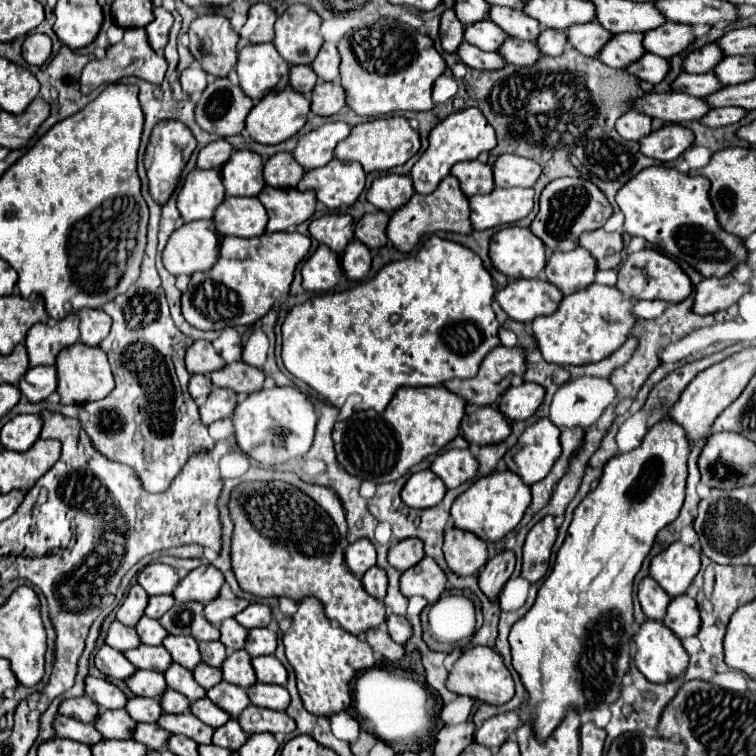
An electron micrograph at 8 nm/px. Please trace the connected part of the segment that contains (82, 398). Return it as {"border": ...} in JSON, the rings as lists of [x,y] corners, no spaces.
{"border":[[[75,342],[69,348],[63,348],[55,362],[57,368],[57,392],[61,396],[61,404],[85,404],[99,398],[105,398],[113,390],[113,374],[107,362],[107,354],[95,346],[85,346],[83,342]]]}

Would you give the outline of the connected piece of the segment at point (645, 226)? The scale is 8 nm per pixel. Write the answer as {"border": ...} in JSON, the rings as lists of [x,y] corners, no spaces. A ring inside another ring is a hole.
{"border":[[[649,166],[617,192],[617,204],[625,216],[623,230],[645,238],[653,248],[687,262],[703,278],[723,278],[747,262],[743,238],[725,232],[709,200],[709,180],[681,174],[667,166]]]}

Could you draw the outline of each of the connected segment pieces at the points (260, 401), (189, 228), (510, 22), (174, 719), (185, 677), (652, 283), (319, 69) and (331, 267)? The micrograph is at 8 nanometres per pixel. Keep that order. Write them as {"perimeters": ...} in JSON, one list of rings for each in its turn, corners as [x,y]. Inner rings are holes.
{"perimeters":[[[[275,386],[271,390],[259,390],[249,394],[241,404],[237,404],[231,422],[235,428],[237,446],[247,456],[269,468],[269,466],[285,464],[291,458],[299,458],[311,448],[317,414],[309,398],[301,394],[297,388]],[[283,430],[289,430],[289,434],[285,436]]],[[[199,220],[179,226],[163,250],[163,266],[173,274],[205,272],[217,262],[219,232],[213,220]]],[[[491,6],[491,20],[499,28],[503,28],[509,36],[519,38],[519,40],[535,42],[541,34],[541,24],[535,18],[527,16],[523,10]]],[[[187,712],[187,714],[163,714],[157,724],[161,728],[165,728],[169,734],[189,736],[197,744],[211,744],[211,738],[213,738],[213,732],[215,732],[211,726],[203,724],[191,712]]],[[[171,664],[171,666],[167,668],[165,680],[167,680],[167,686],[169,686],[171,690],[177,690],[177,692],[185,694],[191,702],[203,698],[205,692],[207,692],[203,686],[199,686],[199,684],[195,682],[193,674],[191,674],[187,668],[179,666],[179,664]]],[[[643,248],[639,252],[627,254],[627,260],[619,266],[617,272],[617,288],[627,296],[635,300],[663,300],[663,302],[681,302],[691,294],[691,280],[689,276],[665,254]]],[[[325,42],[313,60],[311,68],[323,82],[337,82],[339,80],[339,52],[333,42]]],[[[321,244],[315,250],[315,254],[303,264],[301,276],[303,276],[303,288],[307,292],[331,290],[343,276],[339,256]]]]}

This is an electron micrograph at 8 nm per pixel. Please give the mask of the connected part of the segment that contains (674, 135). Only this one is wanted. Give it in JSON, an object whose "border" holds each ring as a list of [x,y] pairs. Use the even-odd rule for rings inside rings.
{"border":[[[667,124],[661,130],[655,130],[639,140],[641,152],[661,162],[679,158],[687,148],[693,146],[693,142],[695,142],[695,134],[681,124]]]}

